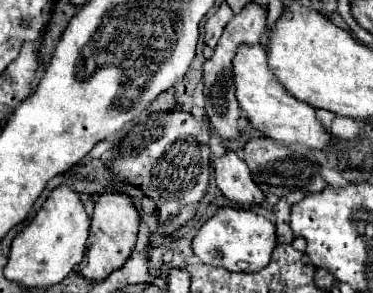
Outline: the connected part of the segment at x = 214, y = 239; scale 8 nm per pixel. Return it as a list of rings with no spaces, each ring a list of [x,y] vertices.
[[[221,207],[215,217],[211,217],[195,235],[193,251],[201,263],[211,263],[215,267],[225,267],[227,271],[259,271],[271,261],[271,251],[275,249],[275,225],[253,211]]]

